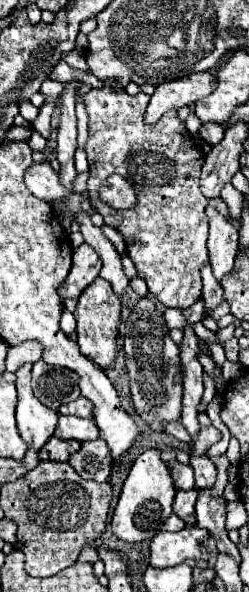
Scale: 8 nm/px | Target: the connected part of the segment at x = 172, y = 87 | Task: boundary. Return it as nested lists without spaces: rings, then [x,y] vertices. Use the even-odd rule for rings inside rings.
[[[193,73],[185,79],[167,81],[155,87],[155,93],[151,95],[151,101],[145,111],[145,123],[157,123],[163,113],[169,109],[181,109],[189,103],[199,101],[201,97],[207,97],[213,93],[213,87],[217,85],[217,79],[213,73]]]

